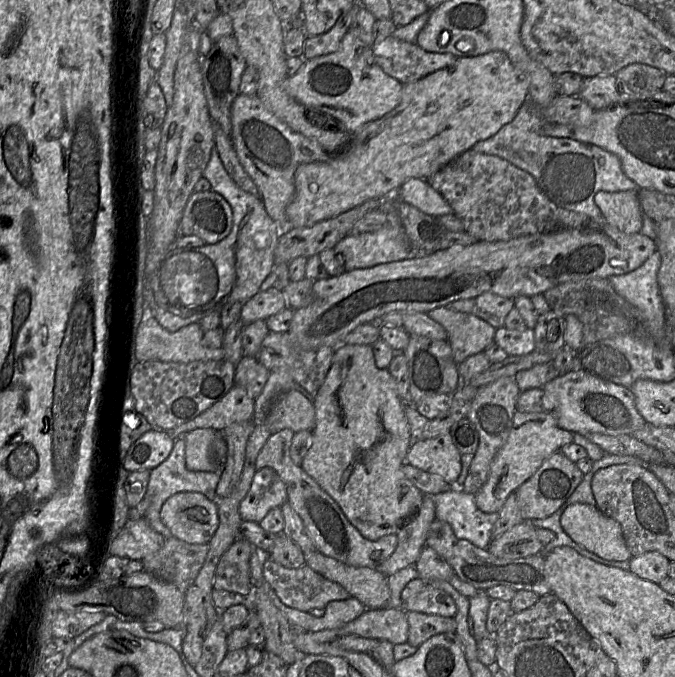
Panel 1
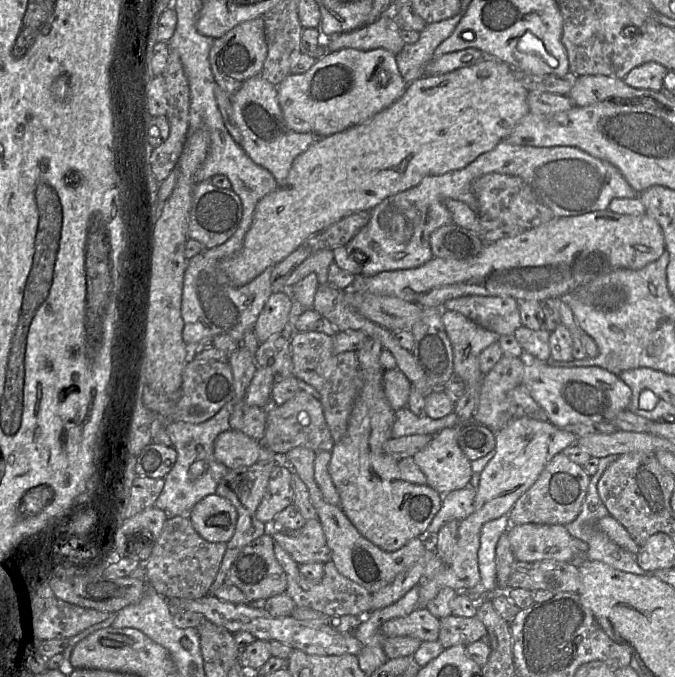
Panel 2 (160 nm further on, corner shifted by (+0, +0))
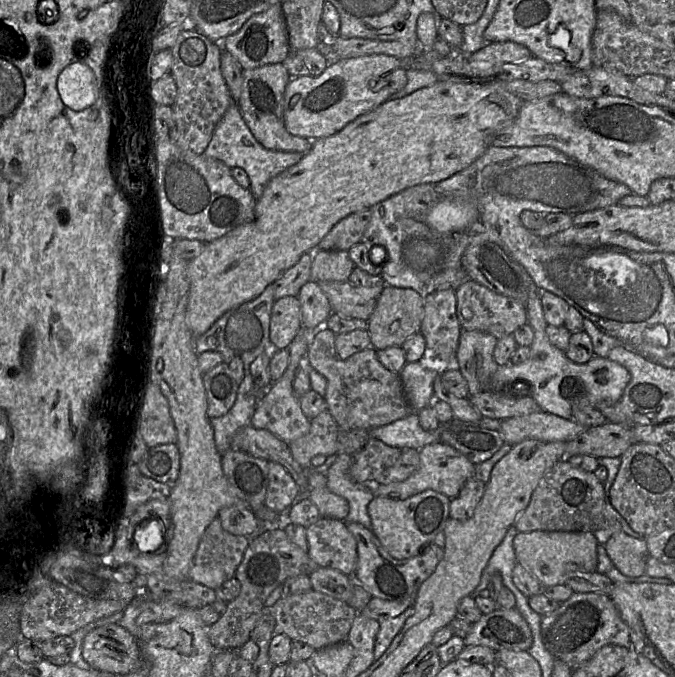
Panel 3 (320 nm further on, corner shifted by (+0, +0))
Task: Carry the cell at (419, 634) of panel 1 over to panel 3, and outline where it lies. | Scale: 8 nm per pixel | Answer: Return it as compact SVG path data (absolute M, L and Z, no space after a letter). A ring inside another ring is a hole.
M499 608L483 614L463 640L465 647L485 646L494 651L528 652L533 644L533 635L528 622L516 608Z

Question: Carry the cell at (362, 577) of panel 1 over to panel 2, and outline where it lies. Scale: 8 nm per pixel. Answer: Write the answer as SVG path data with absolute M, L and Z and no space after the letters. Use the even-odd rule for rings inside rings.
M318 518L307 520L296 530L275 530L271 533L274 543L279 544L299 564L331 561L331 550L326 542Z

